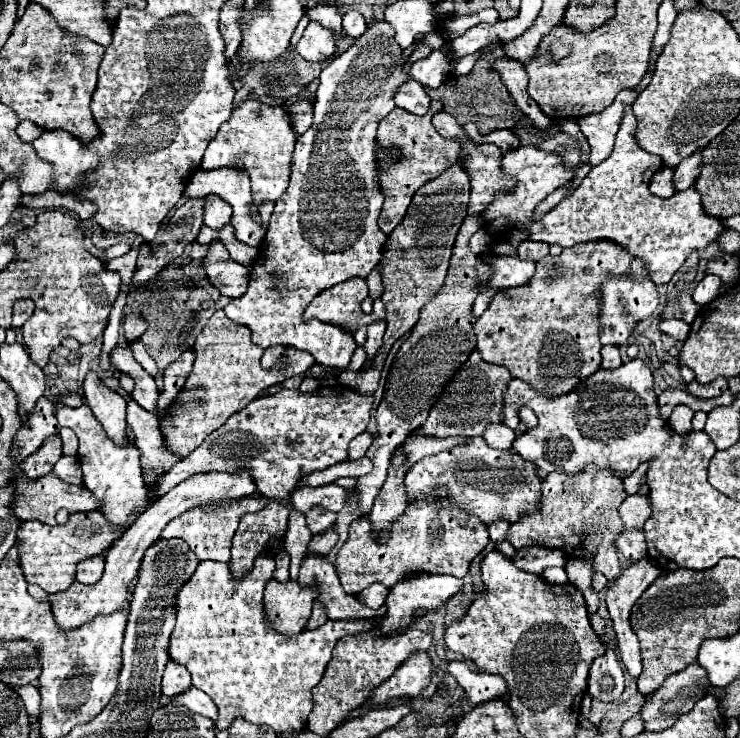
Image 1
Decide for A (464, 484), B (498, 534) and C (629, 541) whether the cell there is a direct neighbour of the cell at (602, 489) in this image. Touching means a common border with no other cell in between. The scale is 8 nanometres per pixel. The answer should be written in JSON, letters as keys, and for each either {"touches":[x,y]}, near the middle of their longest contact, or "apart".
{"A":{"touches":[537,508]},"B":{"touches":[508,531]},"C":{"touches":[621,525]}}

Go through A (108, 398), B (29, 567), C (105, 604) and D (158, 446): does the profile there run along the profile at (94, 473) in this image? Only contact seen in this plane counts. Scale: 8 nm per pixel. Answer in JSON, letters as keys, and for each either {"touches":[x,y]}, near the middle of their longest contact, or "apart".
{"A":{"touches":[103,428]},"B":{"touches":[108,521]},"C":{"touches":[137,515]},"D":{"touches":[140,467]}}

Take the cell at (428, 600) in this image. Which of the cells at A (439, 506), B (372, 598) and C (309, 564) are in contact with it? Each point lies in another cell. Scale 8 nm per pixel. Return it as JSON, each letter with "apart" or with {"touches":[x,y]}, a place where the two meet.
{"A":{"touches":[429,573]},"B":{"touches":[387,596]},"C":{"touches":[386,610]}}

